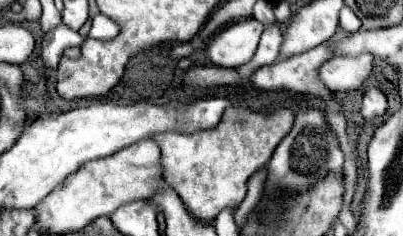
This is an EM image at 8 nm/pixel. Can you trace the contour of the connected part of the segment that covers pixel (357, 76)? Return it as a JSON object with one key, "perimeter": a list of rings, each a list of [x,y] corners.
{"perimeter":[[[359,54],[355,58],[335,56],[321,66],[319,76],[331,92],[349,92],[363,86],[363,82],[371,76],[371,68],[371,54]]]}

